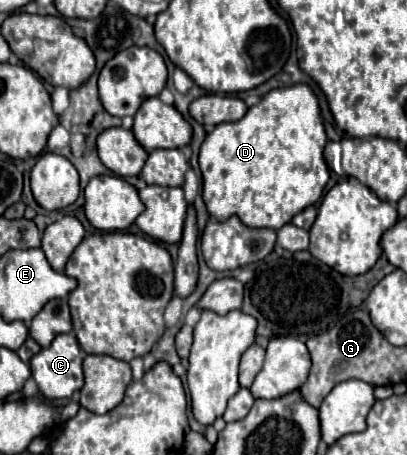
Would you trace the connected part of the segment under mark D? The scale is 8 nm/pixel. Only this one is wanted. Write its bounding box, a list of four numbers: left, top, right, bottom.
[198,84,330,228]

